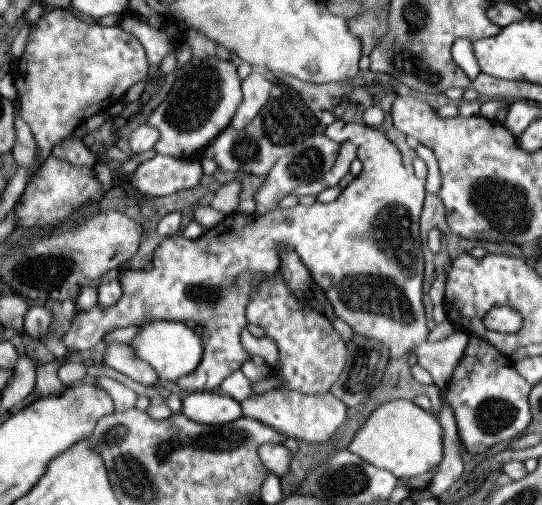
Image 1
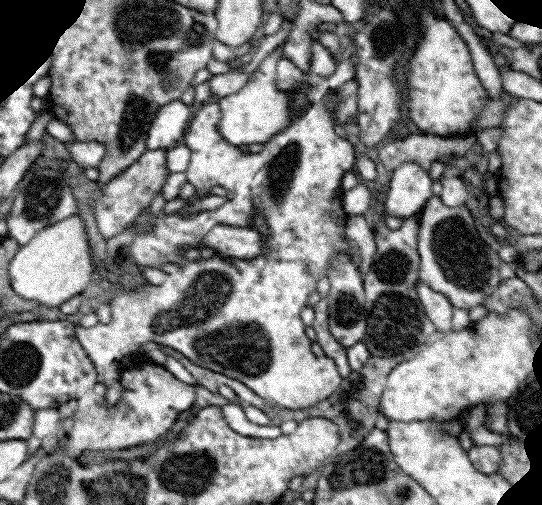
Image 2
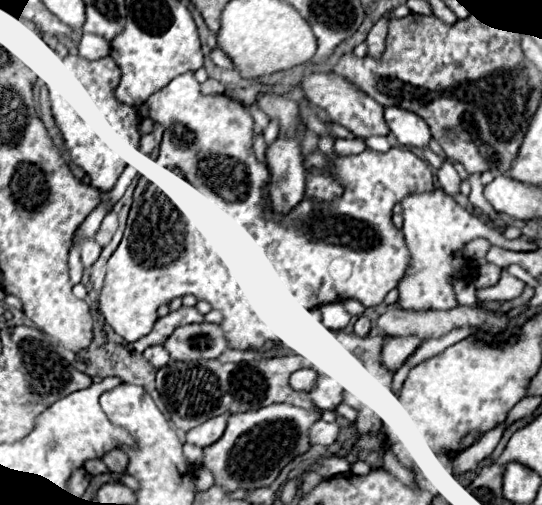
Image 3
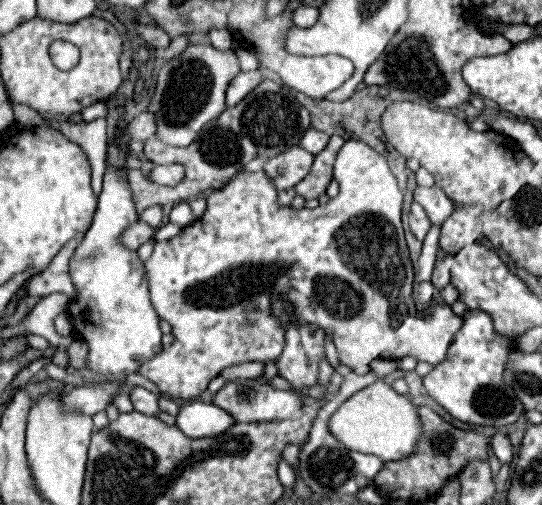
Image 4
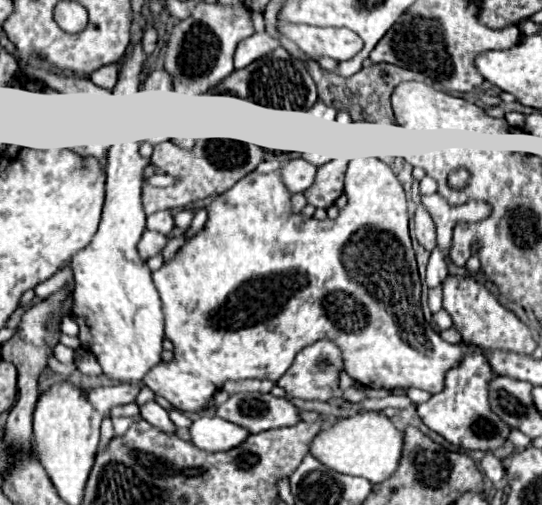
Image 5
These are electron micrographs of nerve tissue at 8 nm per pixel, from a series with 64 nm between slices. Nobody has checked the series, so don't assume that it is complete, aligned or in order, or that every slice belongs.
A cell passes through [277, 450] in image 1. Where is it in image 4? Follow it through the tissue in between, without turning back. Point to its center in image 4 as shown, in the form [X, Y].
[287, 477]

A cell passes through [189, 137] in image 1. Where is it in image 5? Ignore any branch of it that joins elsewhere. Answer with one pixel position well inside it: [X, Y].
[201, 49]

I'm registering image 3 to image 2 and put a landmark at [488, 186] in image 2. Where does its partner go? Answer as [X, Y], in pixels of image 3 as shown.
[341, 465]

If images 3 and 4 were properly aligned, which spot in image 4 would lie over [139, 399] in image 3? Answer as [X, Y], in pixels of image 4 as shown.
[315, 87]

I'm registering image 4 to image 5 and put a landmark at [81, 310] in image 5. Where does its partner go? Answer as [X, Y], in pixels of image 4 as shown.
[73, 307]

